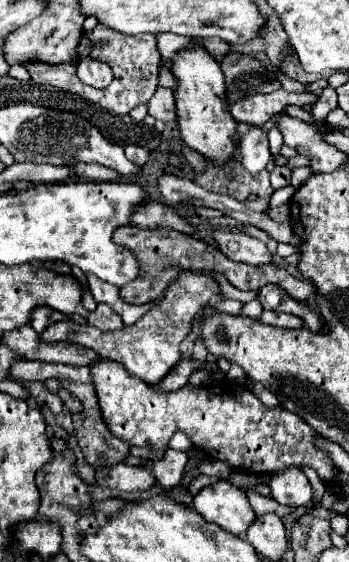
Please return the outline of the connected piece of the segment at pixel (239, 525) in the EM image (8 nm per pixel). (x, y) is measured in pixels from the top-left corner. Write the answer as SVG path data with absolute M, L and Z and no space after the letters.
M217 482L211 488L203 488L195 496L193 506L205 520L239 538L245 538L247 528L257 518L247 500L247 494L229 482Z

